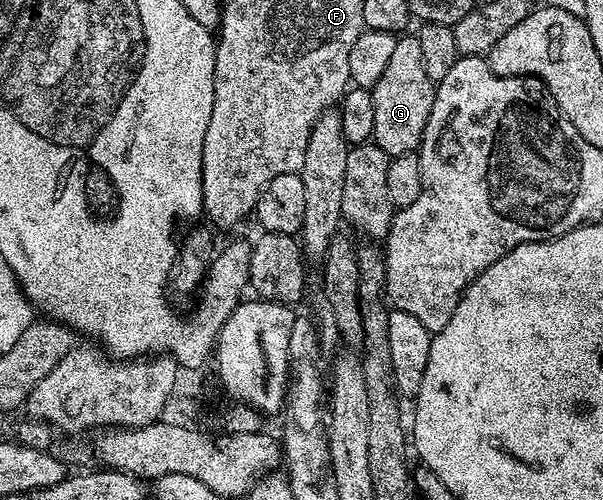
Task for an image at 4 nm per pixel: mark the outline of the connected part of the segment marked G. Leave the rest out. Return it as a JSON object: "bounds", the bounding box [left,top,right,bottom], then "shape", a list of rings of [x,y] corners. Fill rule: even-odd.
{"bounds":[370,33,437,157],"shape":[[[407,33],[396,38],[389,62],[385,64],[381,77],[377,77],[375,86],[370,88],[375,130],[373,141],[388,157],[418,152],[429,113],[433,109],[437,83],[425,73],[421,55],[420,42],[414,34]]]}

